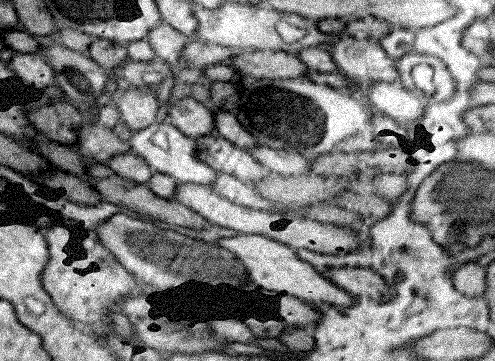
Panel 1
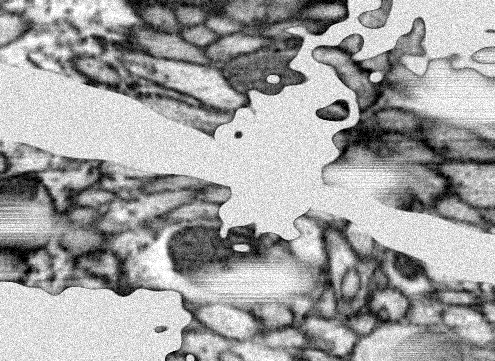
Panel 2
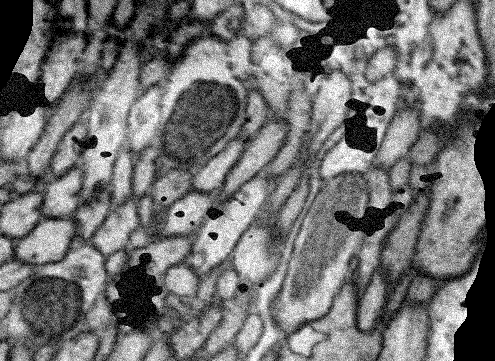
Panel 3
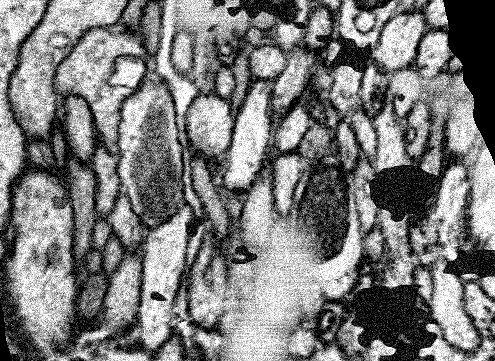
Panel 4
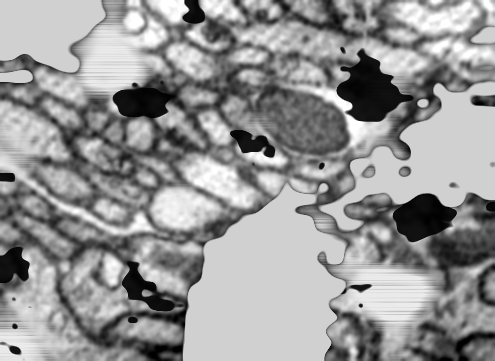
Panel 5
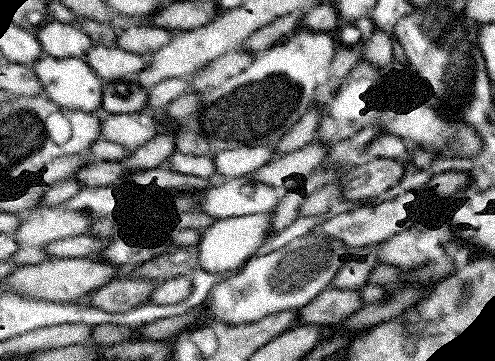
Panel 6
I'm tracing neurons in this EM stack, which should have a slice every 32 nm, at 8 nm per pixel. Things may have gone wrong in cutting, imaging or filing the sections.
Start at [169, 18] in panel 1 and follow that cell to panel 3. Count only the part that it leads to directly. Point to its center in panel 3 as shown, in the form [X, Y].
[87, 218]

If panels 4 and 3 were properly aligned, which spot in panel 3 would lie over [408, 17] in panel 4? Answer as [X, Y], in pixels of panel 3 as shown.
[33, 256]

